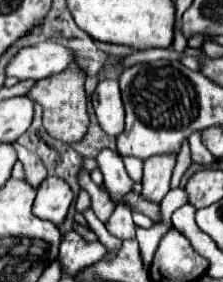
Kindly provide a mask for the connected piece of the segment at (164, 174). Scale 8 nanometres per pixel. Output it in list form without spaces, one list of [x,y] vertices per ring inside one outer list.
[[[158,155],[144,161],[144,179],[142,179],[142,197],[160,203],[170,191],[170,177],[174,169],[174,155]]]

